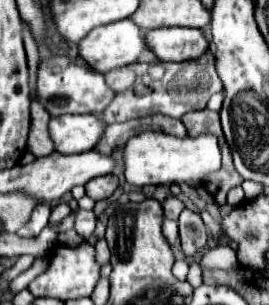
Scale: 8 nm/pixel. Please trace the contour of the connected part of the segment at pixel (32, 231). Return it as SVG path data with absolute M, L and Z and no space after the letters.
M39 204L39 206L33 210L31 220L29 220L23 228L19 228L17 234L19 234L21 238L35 238L35 236L39 236L39 232L41 232L41 230L47 226L47 222L49 222L49 214L51 214L51 206L49 206L49 204Z

